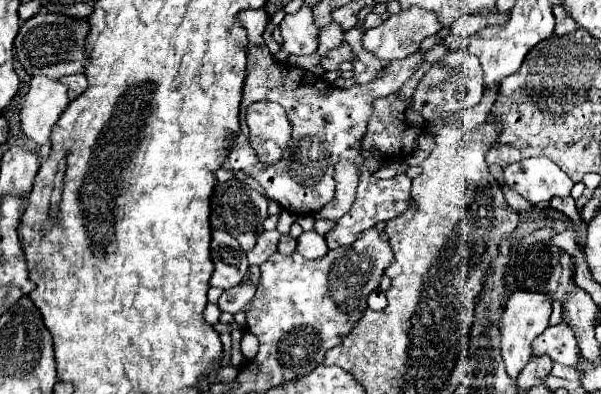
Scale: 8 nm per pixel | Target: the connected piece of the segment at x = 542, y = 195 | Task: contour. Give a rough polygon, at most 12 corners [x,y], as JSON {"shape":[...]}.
{"shape":[[545,157],[505,169],[531,203],[567,197],[573,181]]}

